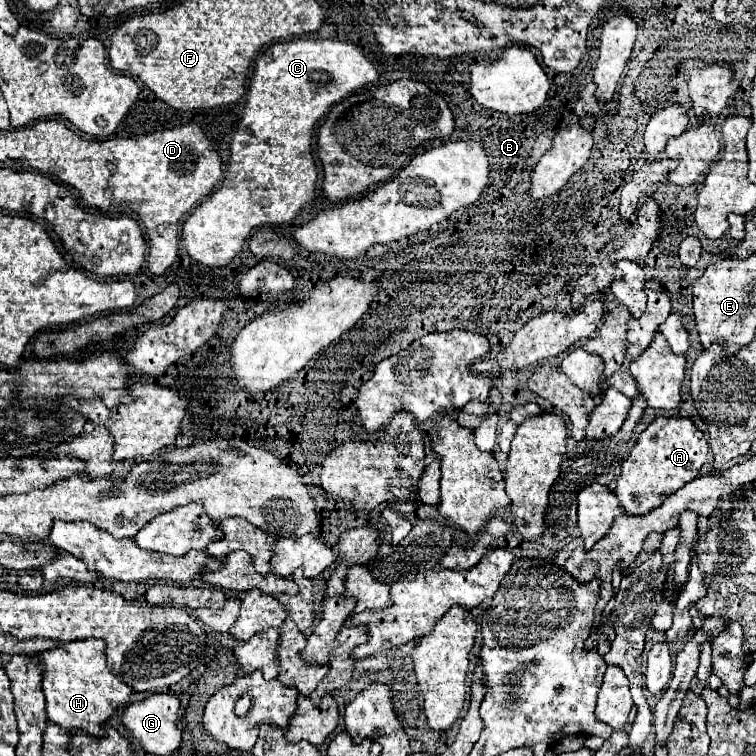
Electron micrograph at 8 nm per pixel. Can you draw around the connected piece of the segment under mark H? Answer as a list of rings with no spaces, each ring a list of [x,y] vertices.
[[[99,638],[73,640],[57,644],[51,650],[33,656],[45,664],[45,698],[47,718],[65,730],[81,730],[93,736],[105,736],[101,724],[129,700],[133,692],[125,682],[117,680],[105,664],[105,642]]]

